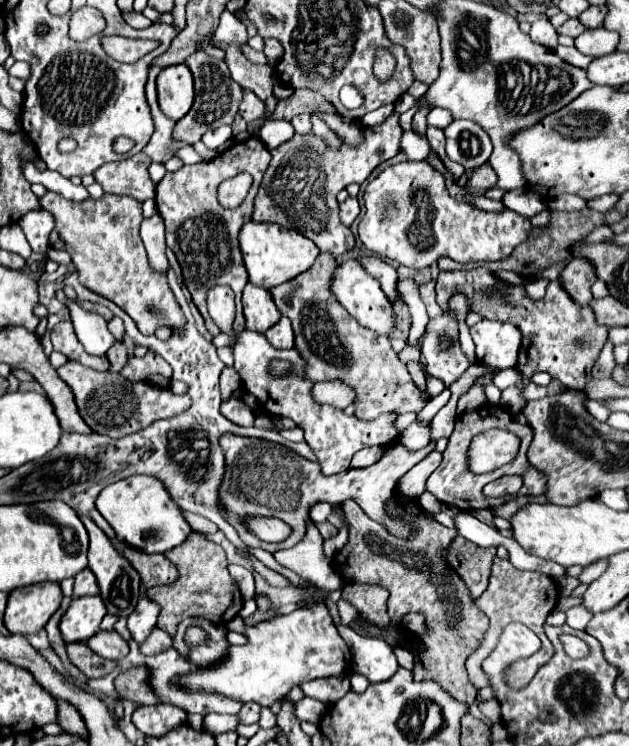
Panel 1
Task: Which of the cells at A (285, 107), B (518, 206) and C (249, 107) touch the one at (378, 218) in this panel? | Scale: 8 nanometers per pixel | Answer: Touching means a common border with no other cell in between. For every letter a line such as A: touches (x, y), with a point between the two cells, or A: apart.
A: apart
B: touches (517, 213)
C: apart

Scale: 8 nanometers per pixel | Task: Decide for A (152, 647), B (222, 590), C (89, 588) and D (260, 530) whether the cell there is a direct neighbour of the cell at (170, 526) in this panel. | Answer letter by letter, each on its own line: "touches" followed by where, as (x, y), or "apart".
A: apart
B: touches (179, 544)
C: apart
D: apart

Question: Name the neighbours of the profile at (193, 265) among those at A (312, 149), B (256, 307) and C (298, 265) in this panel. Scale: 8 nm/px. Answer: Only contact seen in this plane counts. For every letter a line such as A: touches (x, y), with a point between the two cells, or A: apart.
A: touches (260, 183)
B: touches (241, 305)
C: touches (240, 249)

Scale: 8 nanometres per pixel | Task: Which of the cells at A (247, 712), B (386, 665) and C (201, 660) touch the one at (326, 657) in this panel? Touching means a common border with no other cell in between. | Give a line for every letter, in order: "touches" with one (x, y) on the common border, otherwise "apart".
A: touches (253, 701)
B: touches (347, 645)
C: touches (215, 663)

